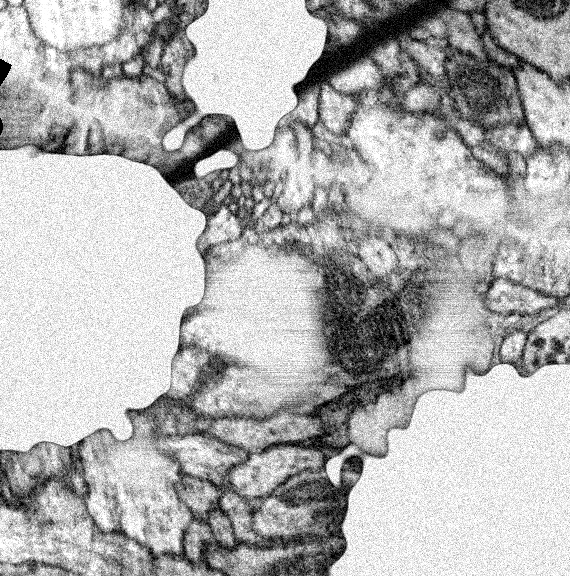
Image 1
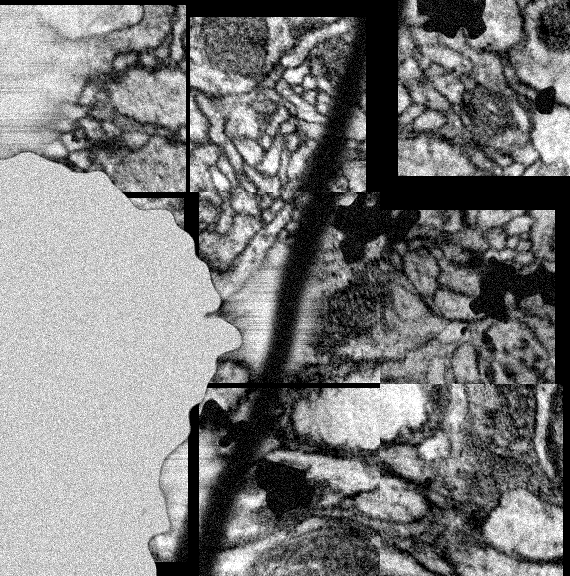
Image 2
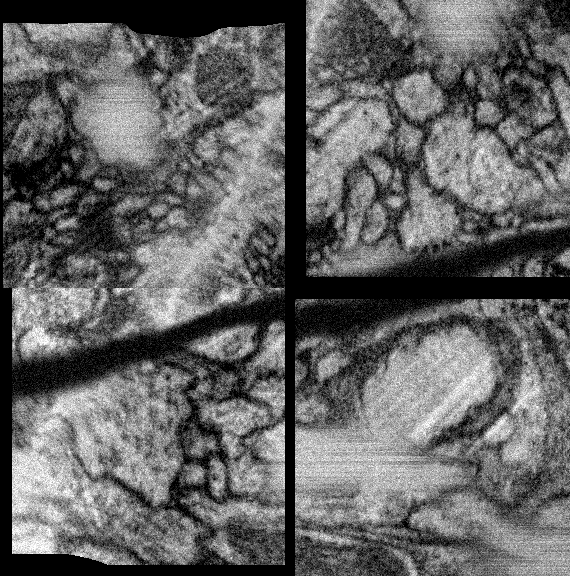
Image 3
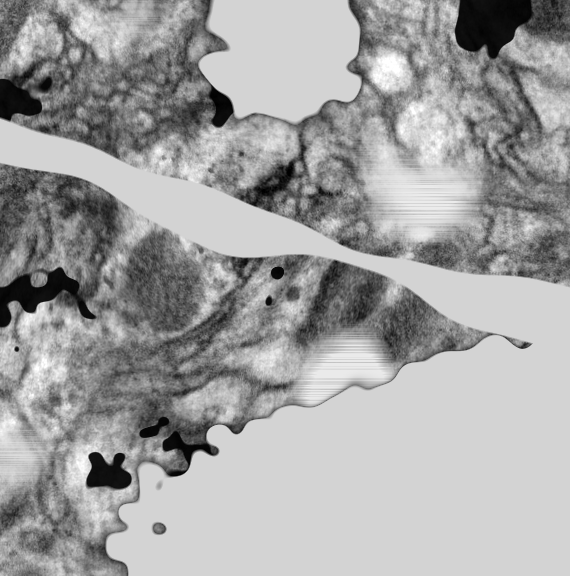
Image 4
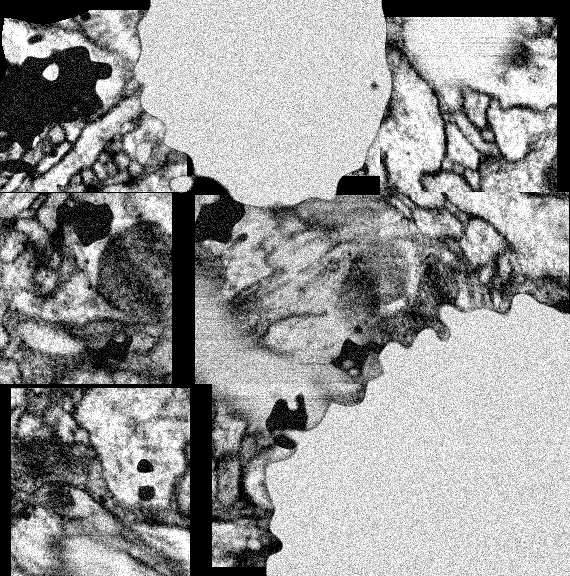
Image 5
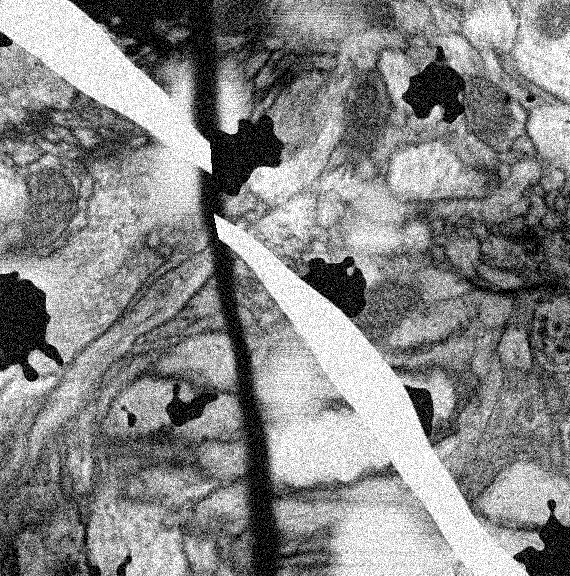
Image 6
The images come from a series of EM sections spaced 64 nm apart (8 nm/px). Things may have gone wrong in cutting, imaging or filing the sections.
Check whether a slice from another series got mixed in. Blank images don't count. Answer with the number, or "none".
none

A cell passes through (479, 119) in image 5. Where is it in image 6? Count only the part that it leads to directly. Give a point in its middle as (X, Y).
(499, 121)

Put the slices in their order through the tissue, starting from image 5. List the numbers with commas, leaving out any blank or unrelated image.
5, 4, 3, 1, 2, 6

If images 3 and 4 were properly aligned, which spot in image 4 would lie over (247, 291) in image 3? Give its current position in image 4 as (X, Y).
(213, 310)

